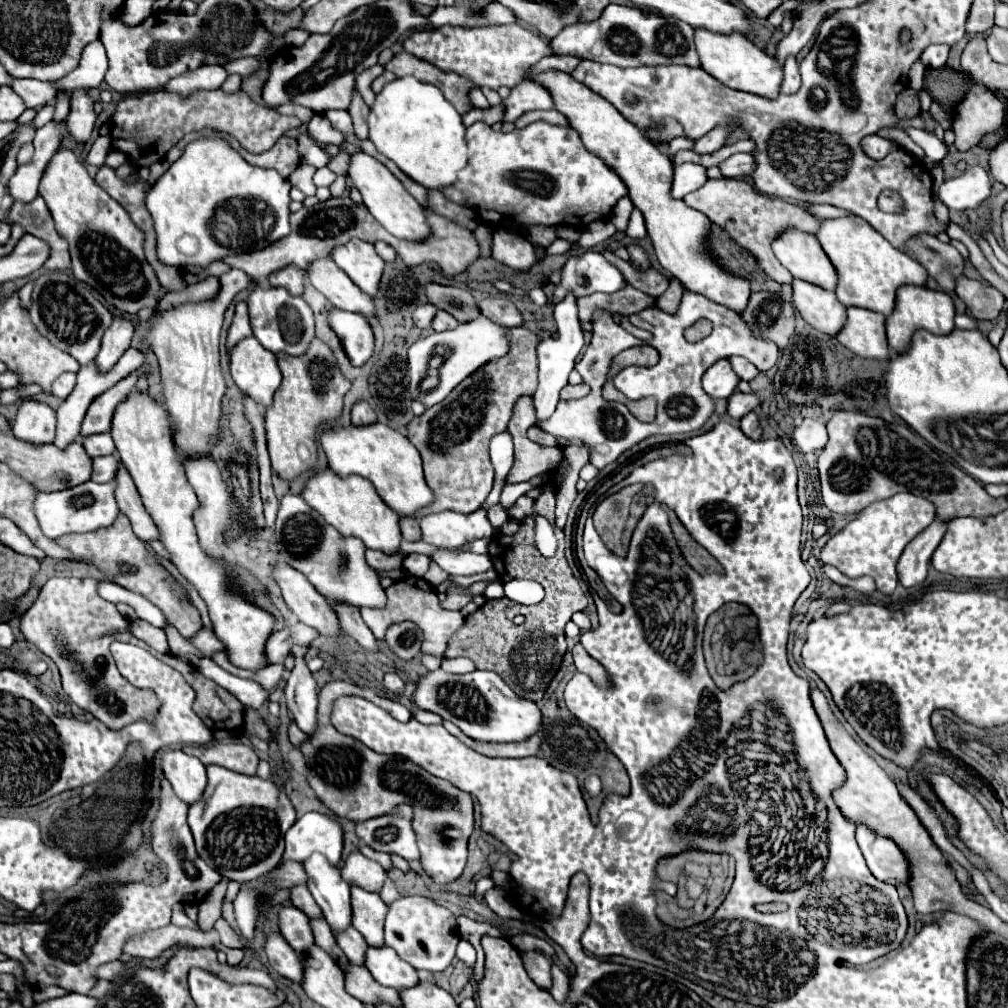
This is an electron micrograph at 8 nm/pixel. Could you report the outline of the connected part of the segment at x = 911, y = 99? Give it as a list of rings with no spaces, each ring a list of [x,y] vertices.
[[[904,89],[898,95],[896,101],[896,115],[898,119],[912,119],[920,113],[920,99],[918,99],[918,91],[916,89]]]

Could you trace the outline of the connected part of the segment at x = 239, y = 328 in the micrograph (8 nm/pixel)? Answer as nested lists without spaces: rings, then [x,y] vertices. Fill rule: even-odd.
[[[238,303],[238,325],[232,325],[232,341],[228,341],[226,347],[232,349],[232,345],[236,345],[240,339],[250,335],[252,335],[252,327],[248,321],[248,307],[246,303]]]

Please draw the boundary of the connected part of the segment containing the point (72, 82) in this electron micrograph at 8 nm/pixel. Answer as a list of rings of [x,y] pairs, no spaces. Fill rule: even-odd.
[[[94,41],[84,49],[80,65],[68,77],[52,81],[52,85],[56,91],[64,91],[64,93],[70,93],[76,89],[88,91],[88,89],[98,87],[104,81],[106,69],[108,69],[106,51],[102,49],[100,41]]]

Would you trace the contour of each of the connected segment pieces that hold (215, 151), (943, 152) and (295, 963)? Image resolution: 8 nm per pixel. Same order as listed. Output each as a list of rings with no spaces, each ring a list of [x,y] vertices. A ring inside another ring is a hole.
[[[200,137],[186,145],[184,155],[170,165],[170,169],[158,179],[146,193],[146,205],[154,219],[156,231],[156,253],[164,265],[208,265],[226,255],[238,255],[248,251],[264,249],[274,241],[288,235],[290,225],[290,183],[280,177],[274,169],[254,167],[242,159],[222,137]],[[182,237],[196,237],[196,253],[186,255],[178,249]]]
[[[908,127],[906,133],[912,137],[914,143],[918,143],[924,153],[926,153],[926,163],[932,165],[932,163],[940,163],[946,155],[948,155],[948,147],[944,141],[940,141],[934,133],[926,133],[926,131],[920,131],[920,129],[914,129],[914,127]]]
[[[268,933],[266,941],[264,941],[264,951],[268,955],[268,963],[274,971],[278,971],[280,975],[300,983],[302,981],[302,959],[298,957],[298,953],[294,949],[290,949],[290,945],[284,941],[284,937],[280,933]]]

